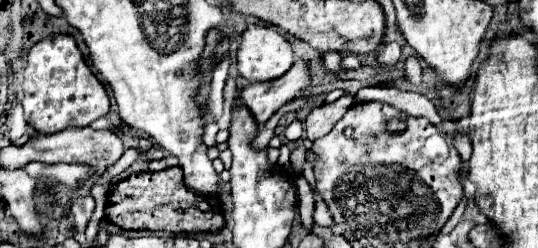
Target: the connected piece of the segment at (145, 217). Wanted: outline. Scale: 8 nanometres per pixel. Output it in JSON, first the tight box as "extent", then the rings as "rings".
{"extent":[104,168,224,232],"rings":[[[166,168],[162,172],[138,172],[116,182],[108,190],[104,218],[122,230],[162,230],[162,232],[218,232],[224,224],[220,212],[200,212],[196,204],[202,196],[188,190],[182,182],[182,170]]]}

